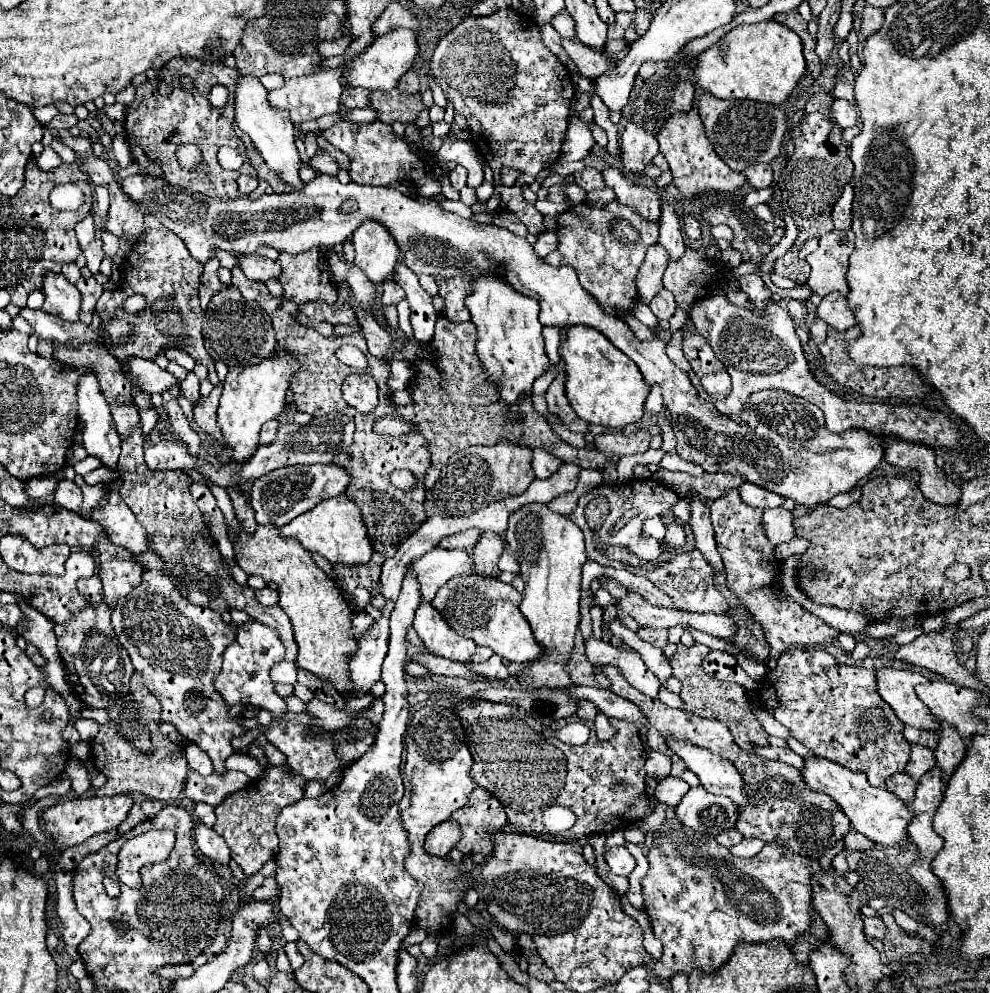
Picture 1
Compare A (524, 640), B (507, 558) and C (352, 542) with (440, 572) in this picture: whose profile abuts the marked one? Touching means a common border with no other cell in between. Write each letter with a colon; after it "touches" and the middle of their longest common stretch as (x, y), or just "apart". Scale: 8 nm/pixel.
A: touches (448, 580)
B: apart
C: apart

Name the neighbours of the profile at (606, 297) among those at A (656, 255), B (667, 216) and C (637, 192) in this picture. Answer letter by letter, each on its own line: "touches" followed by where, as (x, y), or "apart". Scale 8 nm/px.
A: touches (638, 270)
B: touches (658, 230)
C: touches (635, 210)

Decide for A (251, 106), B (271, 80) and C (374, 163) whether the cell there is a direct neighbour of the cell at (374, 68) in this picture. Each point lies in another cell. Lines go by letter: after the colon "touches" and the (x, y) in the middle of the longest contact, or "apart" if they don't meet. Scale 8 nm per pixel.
A: apart
B: apart
C: apart

